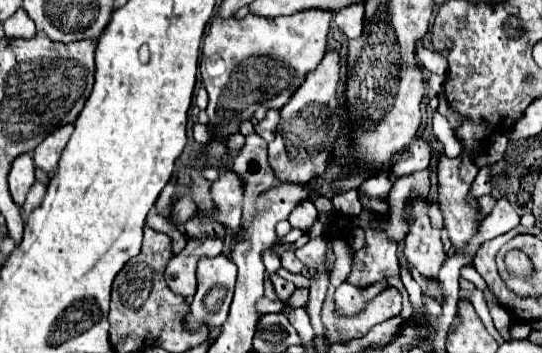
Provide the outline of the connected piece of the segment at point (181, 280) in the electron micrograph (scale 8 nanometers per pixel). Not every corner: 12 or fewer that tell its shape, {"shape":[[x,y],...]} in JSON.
{"shape":[[221,237],[187,239],[165,269],[167,285],[189,297],[203,255],[223,251]]}

